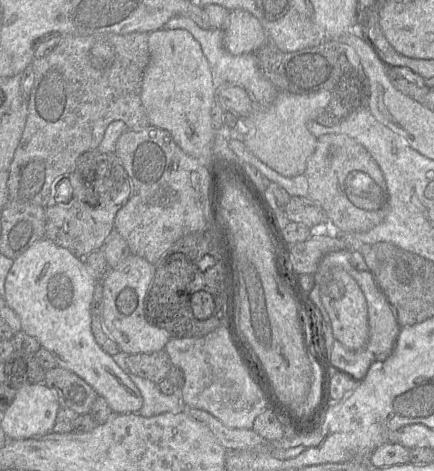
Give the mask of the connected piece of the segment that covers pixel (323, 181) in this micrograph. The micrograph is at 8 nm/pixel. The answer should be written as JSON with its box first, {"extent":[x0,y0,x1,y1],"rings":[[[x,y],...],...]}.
{"extent":[305,134,389,235],"rings":[[[324,134],[317,138],[305,176],[308,197],[322,206],[329,220],[345,235],[374,228],[389,211],[389,193],[380,166],[363,145],[345,134]]]}

